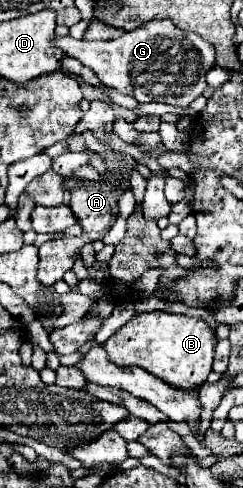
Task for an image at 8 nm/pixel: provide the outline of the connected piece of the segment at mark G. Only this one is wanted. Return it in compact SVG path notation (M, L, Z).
M168 19L146 21L140 29L124 33L112 41L84 41L58 37L56 45L68 55L90 67L98 79L122 95L130 95L140 103L170 103L176 107L190 105L204 93L204 77L214 67L214 49L194 33L184 33Z

